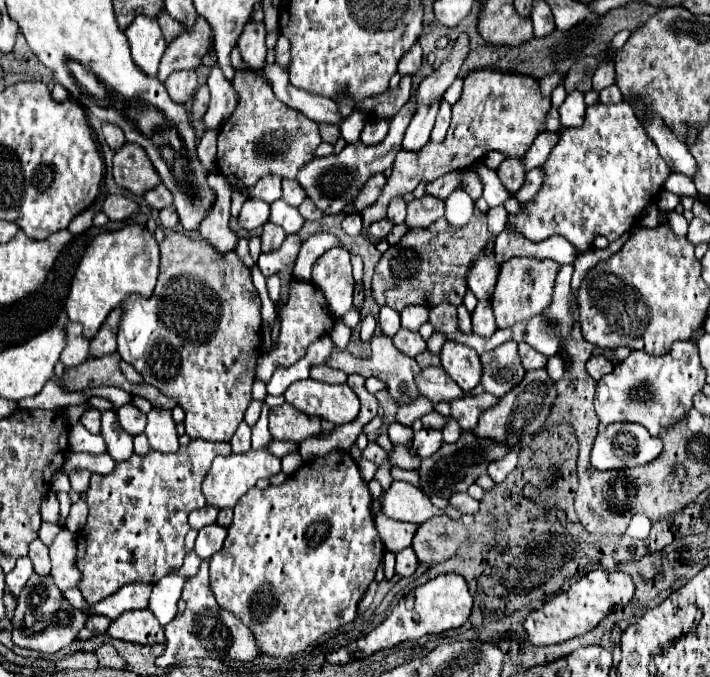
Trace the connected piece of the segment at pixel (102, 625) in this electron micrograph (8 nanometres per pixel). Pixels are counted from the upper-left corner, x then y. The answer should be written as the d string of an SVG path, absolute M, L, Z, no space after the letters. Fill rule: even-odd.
M90 616L88 618L88 624L80 630L80 640L88 640L88 638L92 638L92 636L98 636L98 634L104 634L106 630L108 630L108 626L110 626L110 618L108 616Z

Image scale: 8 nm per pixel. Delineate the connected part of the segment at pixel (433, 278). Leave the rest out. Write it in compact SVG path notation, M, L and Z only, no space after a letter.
M480 210L474 212L474 218L464 228L450 226L444 216L436 220L432 228L410 228L410 234L396 246L390 246L376 264L372 278L374 302L380 308L390 306L398 312L412 304L424 304L426 308L432 308L448 302L460 306L466 292L466 270L486 242L486 214Z

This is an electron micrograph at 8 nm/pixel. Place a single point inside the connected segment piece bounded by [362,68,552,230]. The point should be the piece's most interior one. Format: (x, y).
(497, 111)

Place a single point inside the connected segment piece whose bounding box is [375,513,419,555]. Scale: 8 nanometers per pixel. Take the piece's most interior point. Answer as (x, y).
(396, 536)

